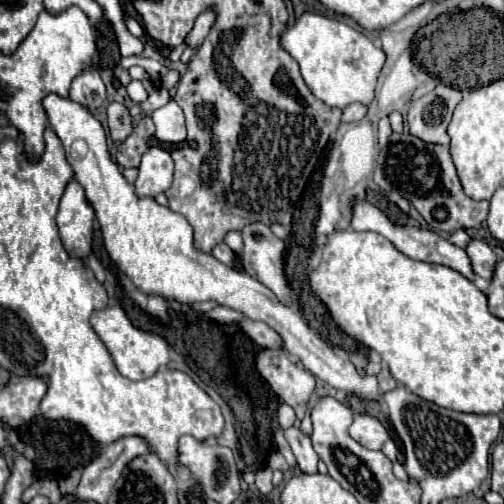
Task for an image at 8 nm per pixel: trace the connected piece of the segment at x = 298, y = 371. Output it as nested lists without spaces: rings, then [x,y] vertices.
[[[262,348],[256,354],[256,370],[286,404],[298,414],[306,412],[316,386],[314,376],[306,368],[292,362],[282,348]]]

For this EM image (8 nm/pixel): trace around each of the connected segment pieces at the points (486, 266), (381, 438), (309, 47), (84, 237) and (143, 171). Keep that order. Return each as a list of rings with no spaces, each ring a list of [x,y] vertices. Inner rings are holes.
[[[472,240],[470,246],[466,248],[466,252],[470,254],[472,260],[472,268],[480,278],[490,280],[494,274],[494,268],[498,264],[498,256],[492,252],[492,248],[482,242],[482,240]]]
[[[356,414],[350,426],[350,436],[368,450],[380,450],[382,444],[388,440],[388,432],[380,424],[380,420],[368,414]]]
[[[304,12],[280,34],[280,46],[298,62],[306,86],[324,104],[346,108],[352,102],[362,102],[366,106],[372,102],[376,78],[382,70],[386,54],[362,32],[336,18]]]
[[[72,180],[66,186],[66,192],[60,200],[56,222],[68,256],[86,262],[88,254],[92,252],[94,208],[86,198],[84,188],[76,180]]]
[[[152,146],[142,156],[142,164],[138,170],[138,180],[134,182],[136,196],[154,198],[156,194],[166,192],[170,188],[174,162],[170,158],[170,152],[162,150],[160,146]]]

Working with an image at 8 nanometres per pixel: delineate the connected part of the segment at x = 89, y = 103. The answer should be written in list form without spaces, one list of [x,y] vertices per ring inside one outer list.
[[[92,64],[84,74],[80,74],[70,88],[70,100],[76,104],[94,110],[98,108],[106,98],[106,88],[100,78],[100,70],[96,64]]]

